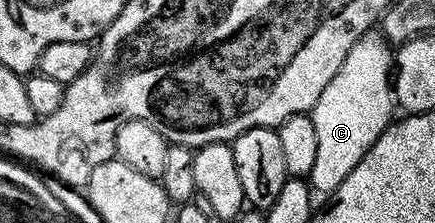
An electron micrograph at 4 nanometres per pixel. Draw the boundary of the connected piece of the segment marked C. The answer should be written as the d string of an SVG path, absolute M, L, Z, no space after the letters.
M373 36L360 37L355 47L351 47L347 59L343 59L343 67L339 67L339 75L335 75L335 79L327 83L327 91L319 95L319 103L312 111L315 135L319 139L319 151L315 155L315 167L311 167L307 180L318 194L321 192L332 195L337 192L343 179L351 175L353 168L376 143L394 116L391 45L384 36Z

